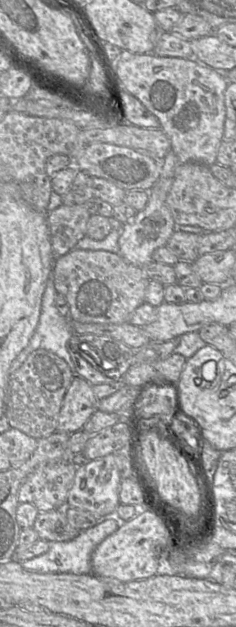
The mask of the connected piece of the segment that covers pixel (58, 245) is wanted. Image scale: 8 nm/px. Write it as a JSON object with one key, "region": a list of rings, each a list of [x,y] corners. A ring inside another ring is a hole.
{"region":[[[61,204],[47,213],[52,250],[56,257],[73,250],[77,242],[86,236],[90,215],[83,204]]]}

